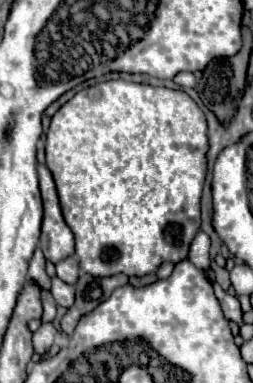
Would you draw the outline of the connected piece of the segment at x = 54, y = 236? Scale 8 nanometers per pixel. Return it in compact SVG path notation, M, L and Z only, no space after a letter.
M42 164L38 166L38 178L40 178L40 194L42 194L43 204L39 247L46 256L46 260L56 264L74 254L74 234L62 218L52 174Z

